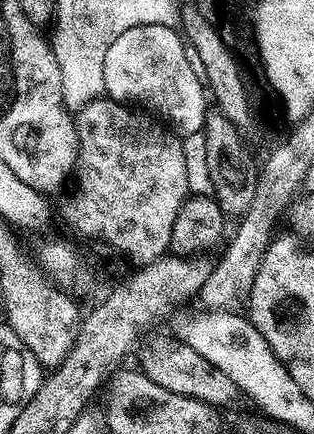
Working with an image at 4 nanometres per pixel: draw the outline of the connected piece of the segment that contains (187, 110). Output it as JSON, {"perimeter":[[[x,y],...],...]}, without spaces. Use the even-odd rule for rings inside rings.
{"perimeter":[[[137,25],[122,33],[111,44],[107,57],[103,60],[104,94],[117,103],[132,105],[160,117],[178,136],[186,137],[197,132],[204,132],[207,106],[207,88],[202,76],[191,69],[185,54],[186,40],[179,34],[177,27],[167,25]]]}

